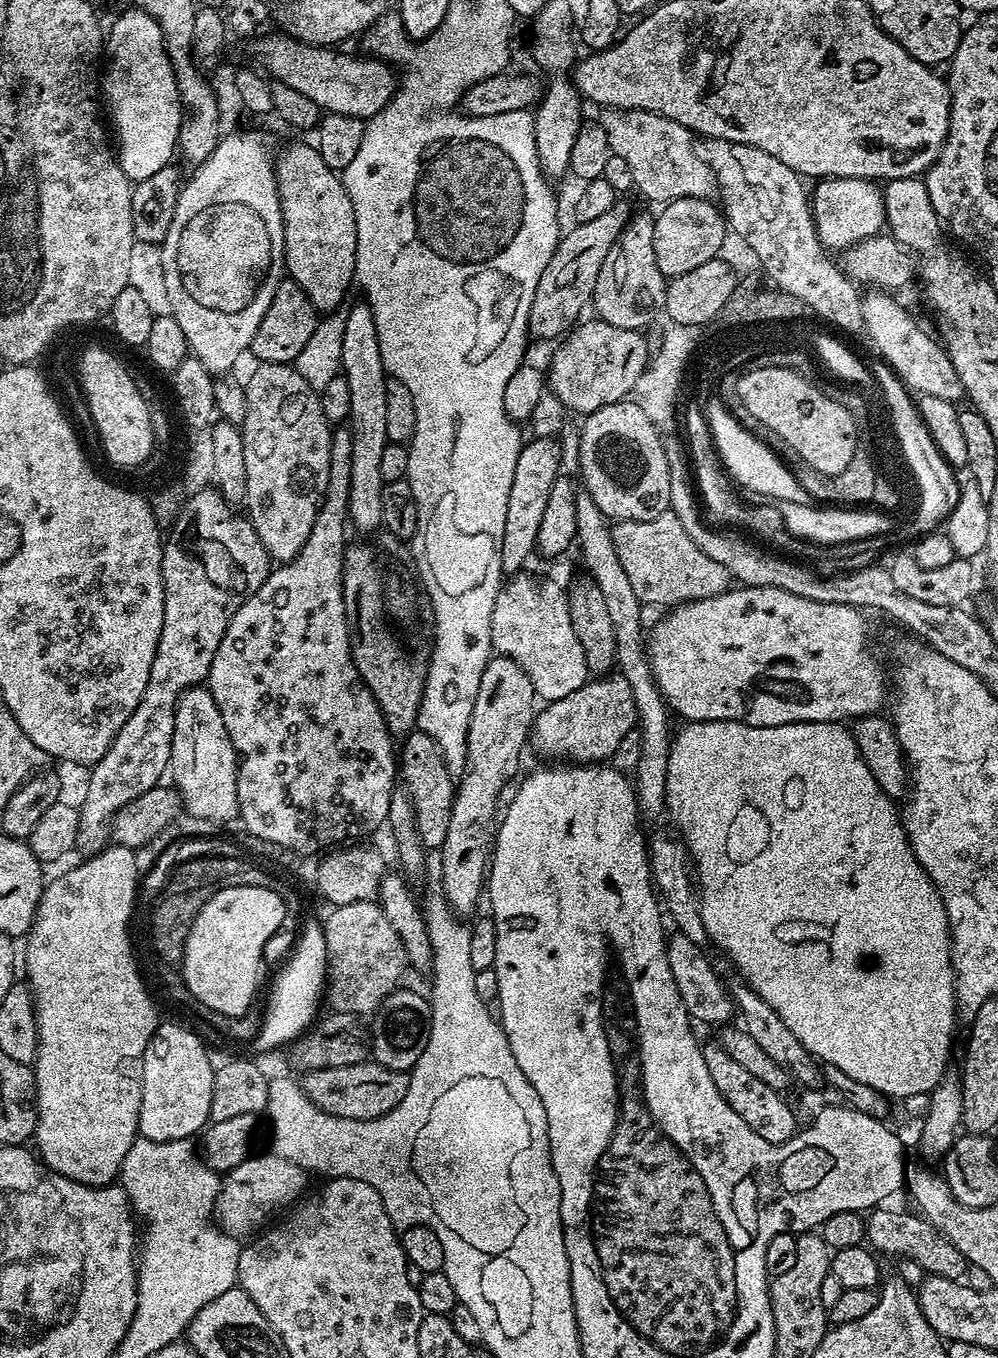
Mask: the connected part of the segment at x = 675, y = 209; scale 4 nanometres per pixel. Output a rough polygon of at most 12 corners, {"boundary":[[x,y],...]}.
{"boundary":[[711,199],[669,200],[654,216],[666,278],[717,259],[726,221]]}

